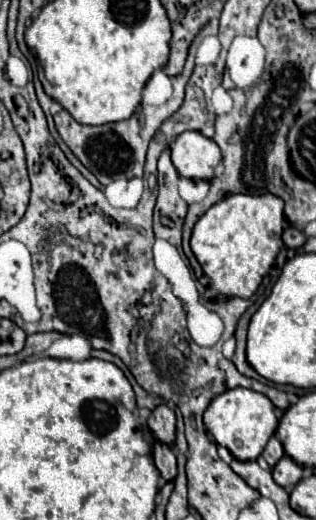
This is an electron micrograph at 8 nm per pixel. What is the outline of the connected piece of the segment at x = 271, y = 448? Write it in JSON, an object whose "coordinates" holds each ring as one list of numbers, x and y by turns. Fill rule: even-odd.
{"coordinates":[[273,436,273,438,267,442,265,450,263,450,263,458,267,460,267,464,269,464,269,466,275,466,275,464,277,464,277,460,279,460,283,454,285,454,285,450,283,450,283,446,281,446,279,438,277,438,277,436]]}

